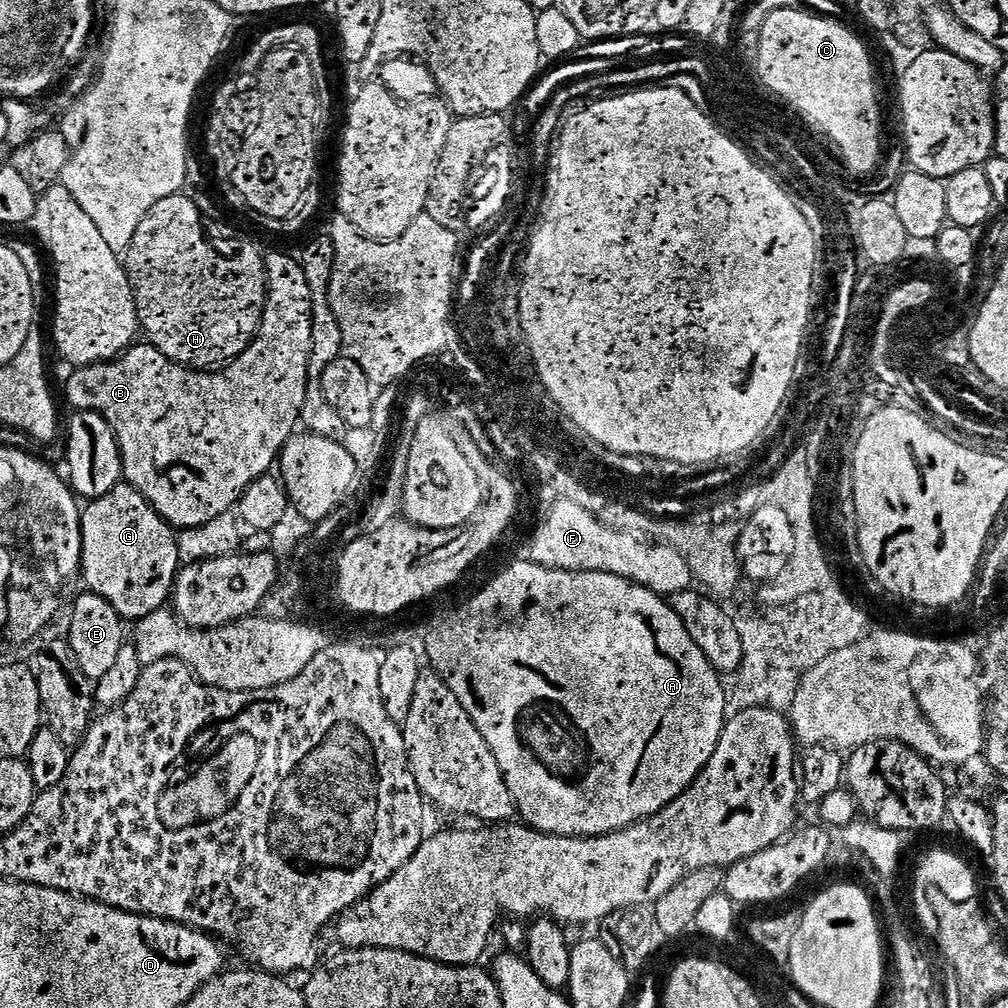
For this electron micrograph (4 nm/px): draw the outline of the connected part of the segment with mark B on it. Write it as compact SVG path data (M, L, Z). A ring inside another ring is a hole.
M140 342L129 348L123 356L116 357L115 360L77 367L73 371L76 373L68 380L68 400L73 404L73 409L100 413L115 429L118 449L120 448L121 454L124 455L122 458L123 479L147 497L160 516L180 530L183 528L203 529L210 522L217 520L219 516L228 516L231 508L243 497L244 491L255 480L273 471L274 465L279 461L280 453L287 447L294 435L292 420L296 420L296 412L305 412L300 409L300 400L310 400L310 392L304 389L304 384L276 384L276 380L284 376L284 372L280 372L280 364L284 364L280 356L241 356L223 370L189 370L184 365L175 364L173 360L166 358L166 354L159 352L150 342Z

